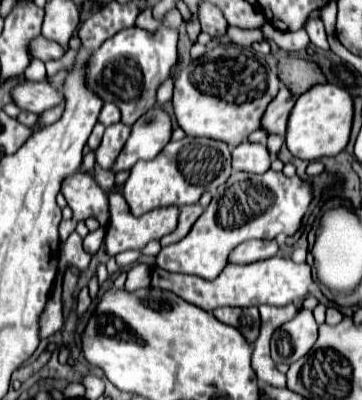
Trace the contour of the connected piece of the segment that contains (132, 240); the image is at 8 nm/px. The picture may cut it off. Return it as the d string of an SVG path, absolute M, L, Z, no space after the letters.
M111 192L109 200L111 200L111 220L109 220L109 228L105 232L105 252L109 256L115 256L125 250L139 250L149 240L161 240L163 236L171 234L177 228L177 218L179 218L177 206L161 206L143 216L133 216L131 210L127 208L125 198L121 196L121 192Z

